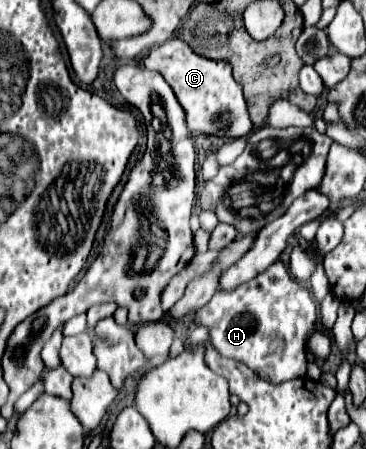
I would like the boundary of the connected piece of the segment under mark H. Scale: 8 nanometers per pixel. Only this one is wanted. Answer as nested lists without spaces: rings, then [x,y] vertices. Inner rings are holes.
[[[277,259],[251,283],[239,285],[235,291],[217,291],[205,307],[195,311],[193,323],[209,331],[219,355],[247,365],[271,383],[283,383],[305,377],[307,341],[317,331],[317,305],[313,295]]]

